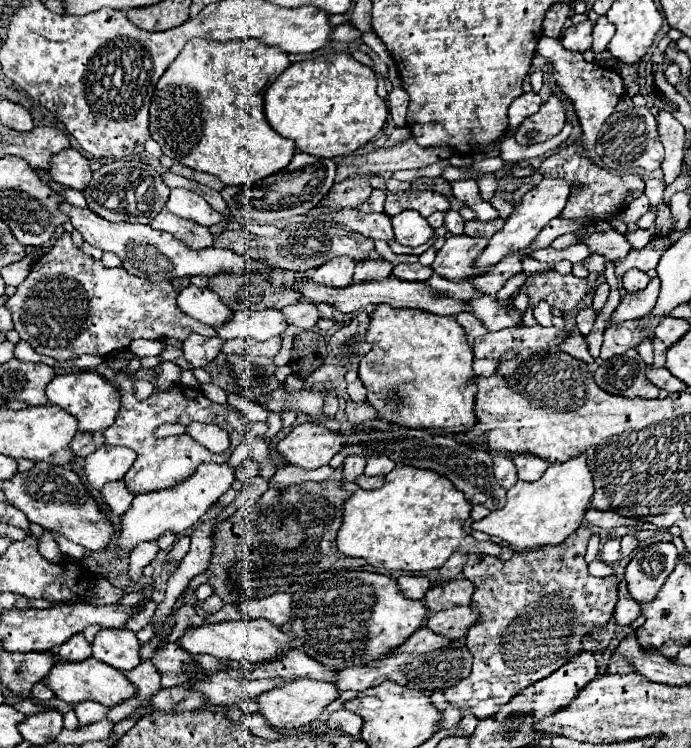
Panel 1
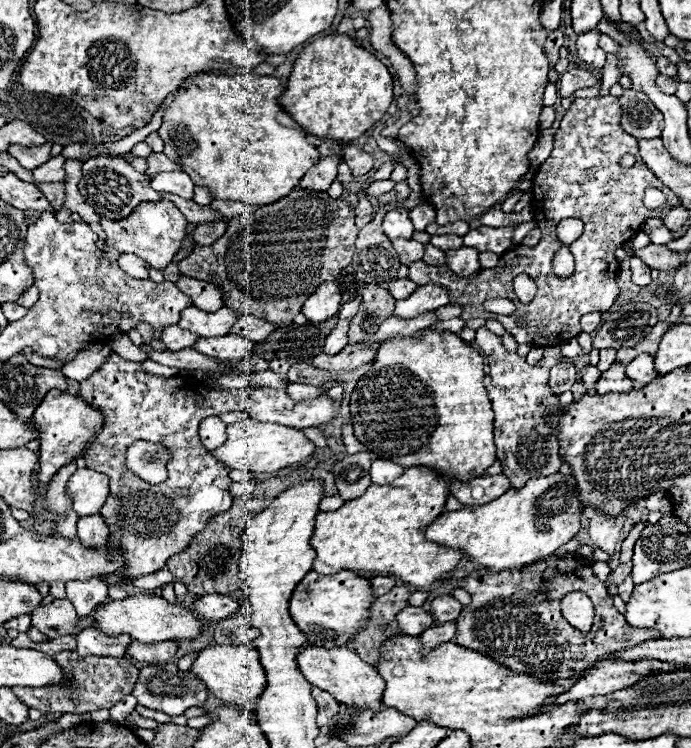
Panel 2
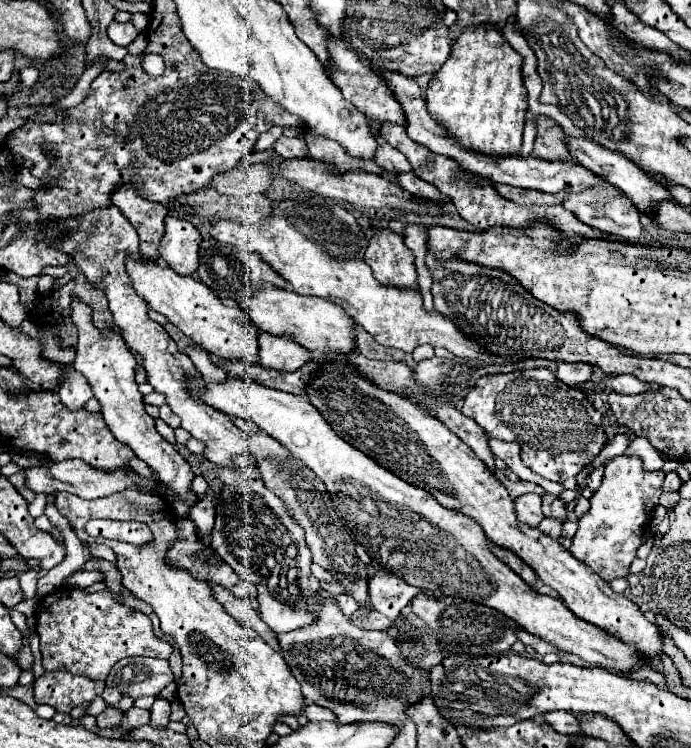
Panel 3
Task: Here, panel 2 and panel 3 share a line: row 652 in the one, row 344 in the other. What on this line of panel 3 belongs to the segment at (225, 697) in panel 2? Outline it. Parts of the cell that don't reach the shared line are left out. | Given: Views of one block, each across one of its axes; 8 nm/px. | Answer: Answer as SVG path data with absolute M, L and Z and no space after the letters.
M128 260L128 274L136 292L162 316L168 318L180 332L192 338L194 344L204 348L206 352L226 358L226 360L244 360L248 364L256 364L258 352L258 328L248 320L248 312L244 314L242 326L242 310L238 306L228 308L220 302L218 296L212 294L208 286L190 276L180 276L168 266L158 266L148 260Z

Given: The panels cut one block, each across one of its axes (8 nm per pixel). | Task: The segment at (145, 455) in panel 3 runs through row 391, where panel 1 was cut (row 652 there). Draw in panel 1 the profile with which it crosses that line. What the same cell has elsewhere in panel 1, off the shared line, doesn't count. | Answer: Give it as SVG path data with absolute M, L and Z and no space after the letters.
M126 628L100 630L92 642L92 656L116 670L132 670L140 664L140 642L136 634Z

